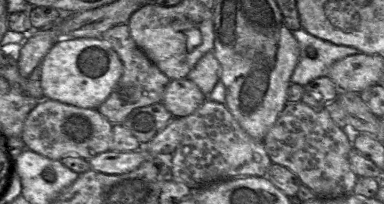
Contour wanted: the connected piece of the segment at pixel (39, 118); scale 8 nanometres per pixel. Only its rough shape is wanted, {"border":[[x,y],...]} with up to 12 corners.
{"border":[[43,99],[25,119],[26,149],[52,160],[110,150],[97,109]]}

